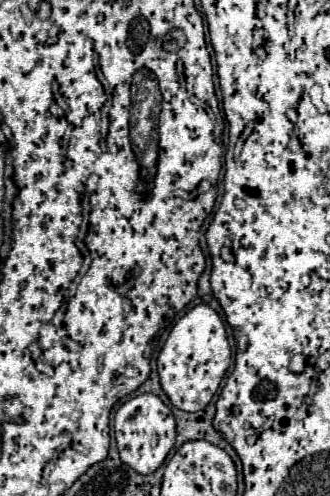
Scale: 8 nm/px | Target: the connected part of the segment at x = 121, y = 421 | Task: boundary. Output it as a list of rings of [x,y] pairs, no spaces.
[[[139,394],[129,402],[125,402],[115,414],[113,428],[121,462],[125,462],[143,476],[153,474],[165,462],[177,436],[177,424],[173,412],[155,394]]]

